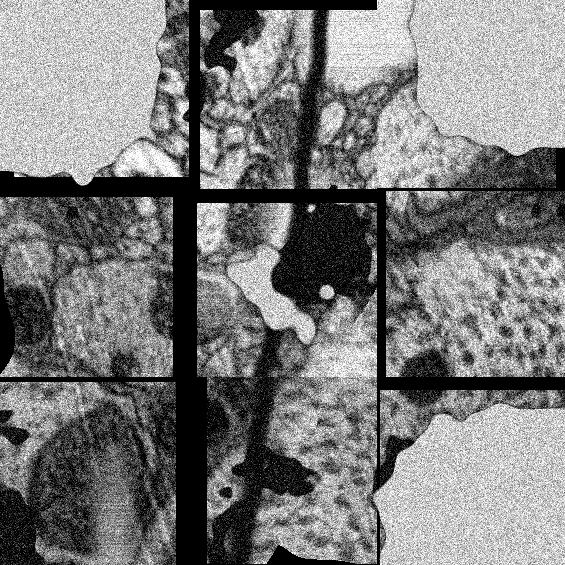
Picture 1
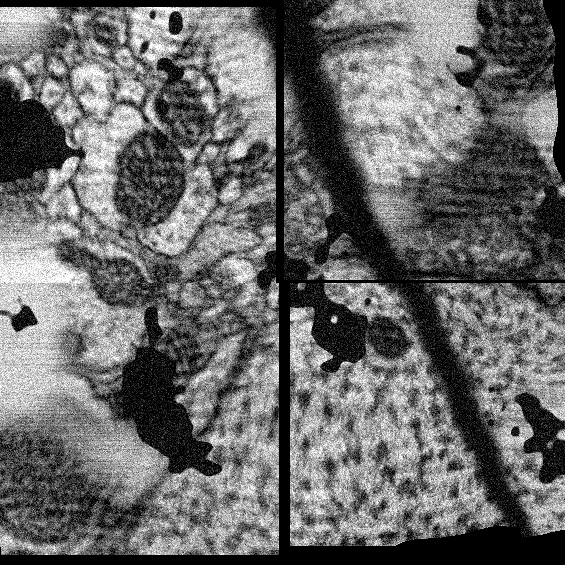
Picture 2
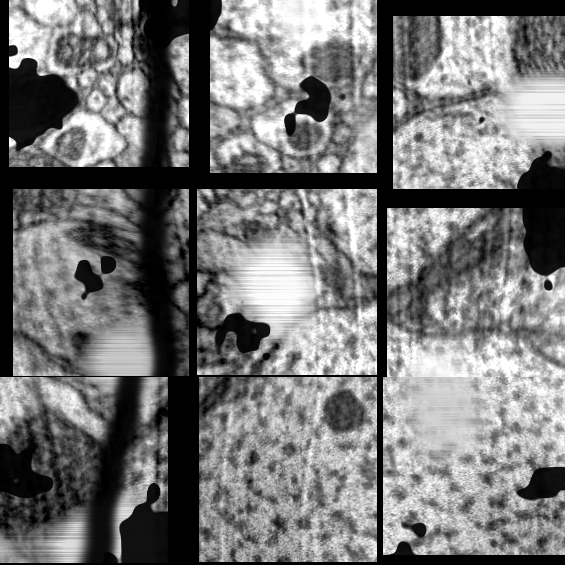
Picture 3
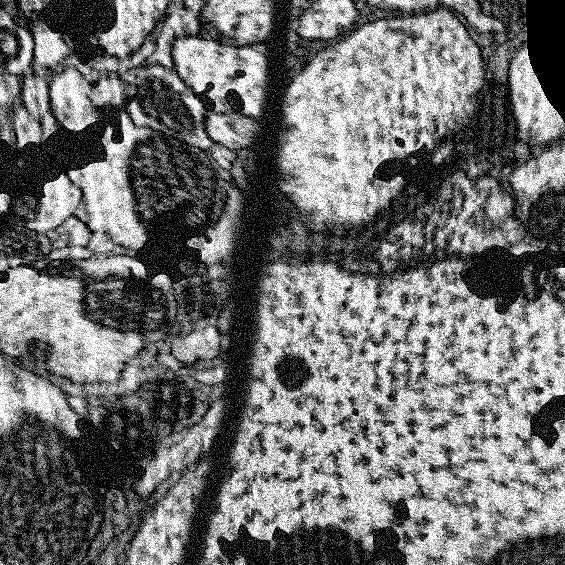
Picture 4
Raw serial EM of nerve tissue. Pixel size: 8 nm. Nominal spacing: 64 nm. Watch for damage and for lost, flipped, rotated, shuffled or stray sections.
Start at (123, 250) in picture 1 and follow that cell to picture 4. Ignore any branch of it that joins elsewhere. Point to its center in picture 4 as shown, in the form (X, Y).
(64, 254)

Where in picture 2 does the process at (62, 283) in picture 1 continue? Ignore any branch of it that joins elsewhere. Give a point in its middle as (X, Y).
(82, 295)

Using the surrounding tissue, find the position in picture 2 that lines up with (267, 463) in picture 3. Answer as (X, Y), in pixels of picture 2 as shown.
(324, 405)

